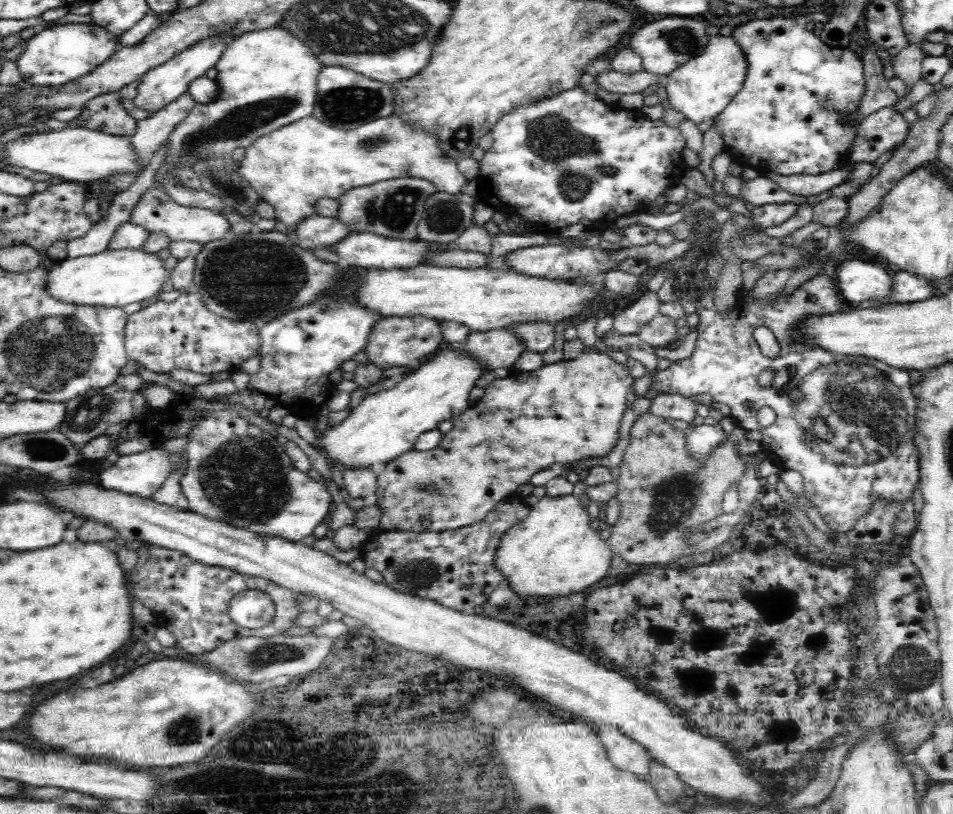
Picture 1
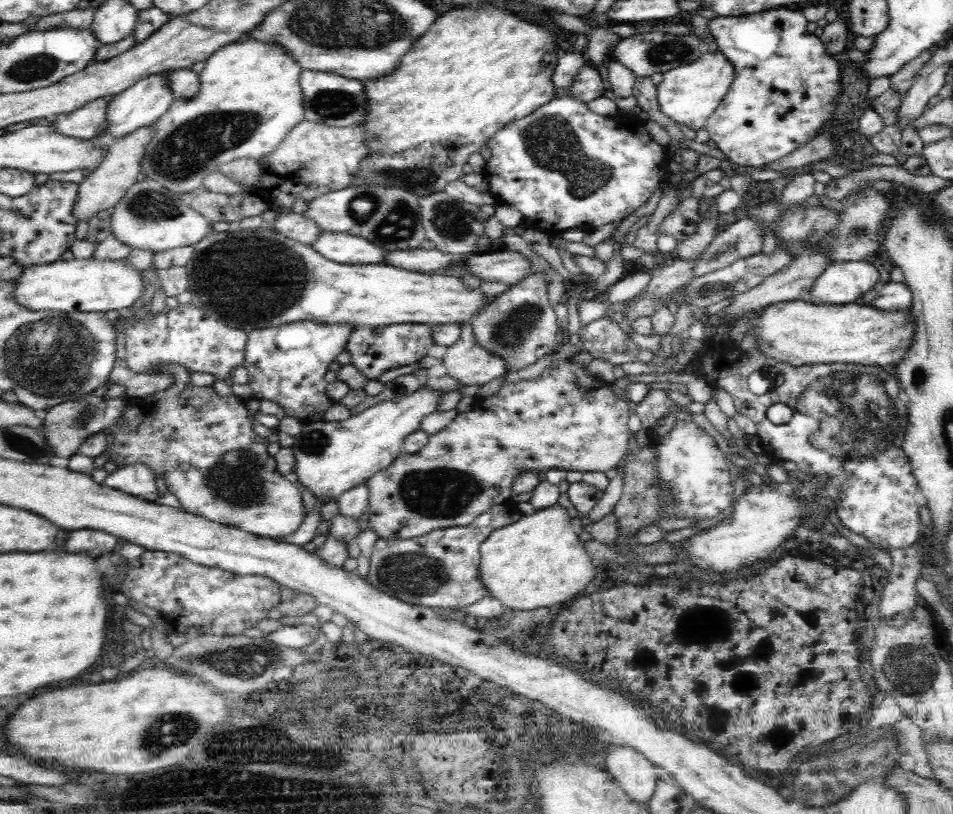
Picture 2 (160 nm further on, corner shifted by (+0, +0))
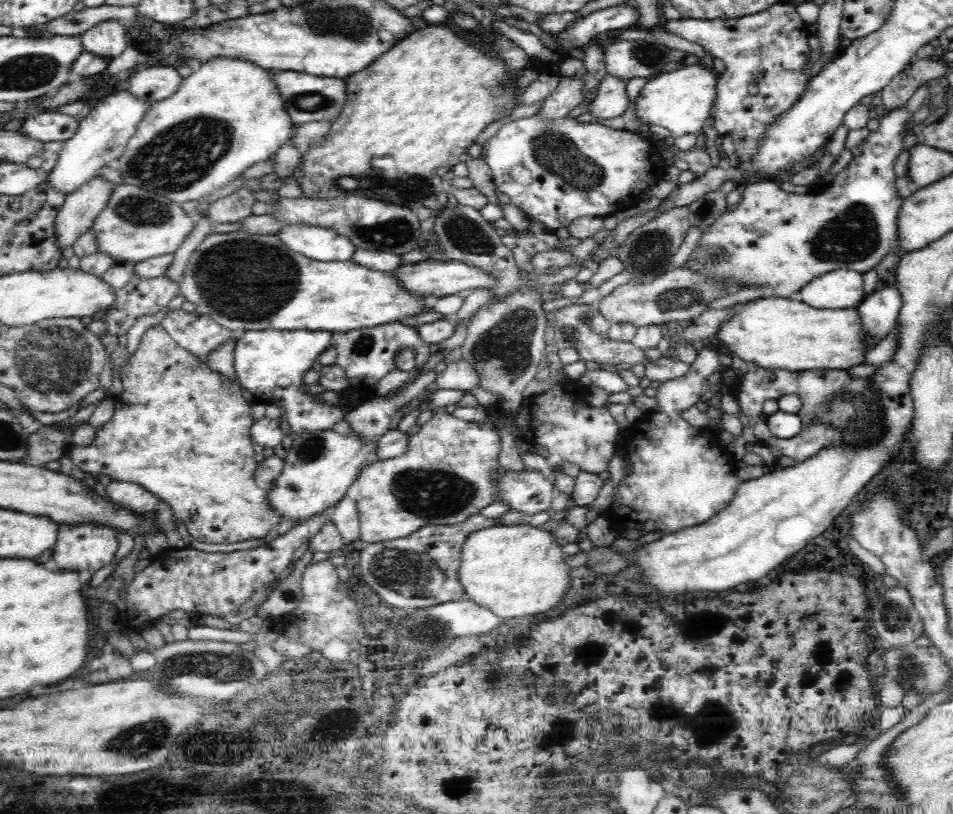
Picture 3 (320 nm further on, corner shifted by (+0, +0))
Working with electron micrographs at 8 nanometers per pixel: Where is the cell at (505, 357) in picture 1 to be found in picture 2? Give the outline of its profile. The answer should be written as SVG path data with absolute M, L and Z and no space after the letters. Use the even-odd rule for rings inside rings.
M462 328L462 336L443 355L446 374L464 386L480 386L505 374L504 359L480 347L471 328Z

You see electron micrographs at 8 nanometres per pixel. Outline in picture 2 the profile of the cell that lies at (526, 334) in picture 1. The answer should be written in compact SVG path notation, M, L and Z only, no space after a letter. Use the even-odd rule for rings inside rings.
M531 272L504 290L492 305L481 307L470 322L480 347L504 359L504 372L518 372L550 354L558 342L558 320L549 302L549 282L543 272Z

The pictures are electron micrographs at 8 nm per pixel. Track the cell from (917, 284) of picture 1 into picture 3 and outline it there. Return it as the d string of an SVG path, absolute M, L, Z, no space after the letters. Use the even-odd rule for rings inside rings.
M889 287L874 290L856 307L865 334L864 352L876 348L895 328L900 305L898 289Z

